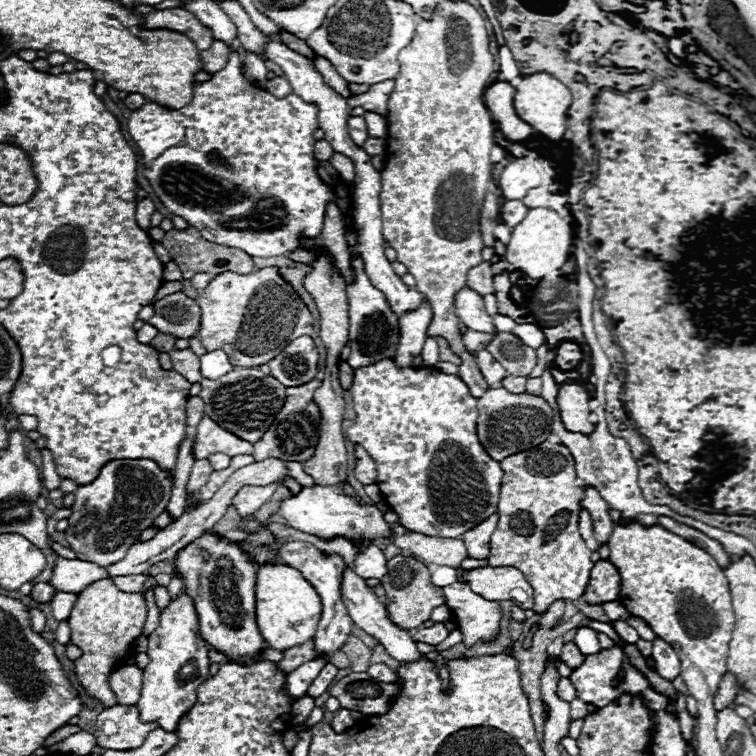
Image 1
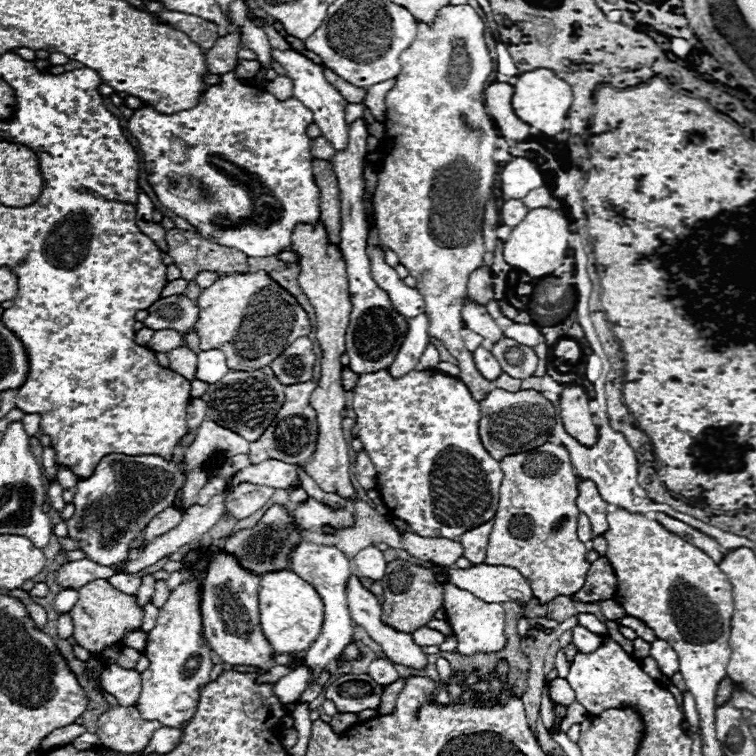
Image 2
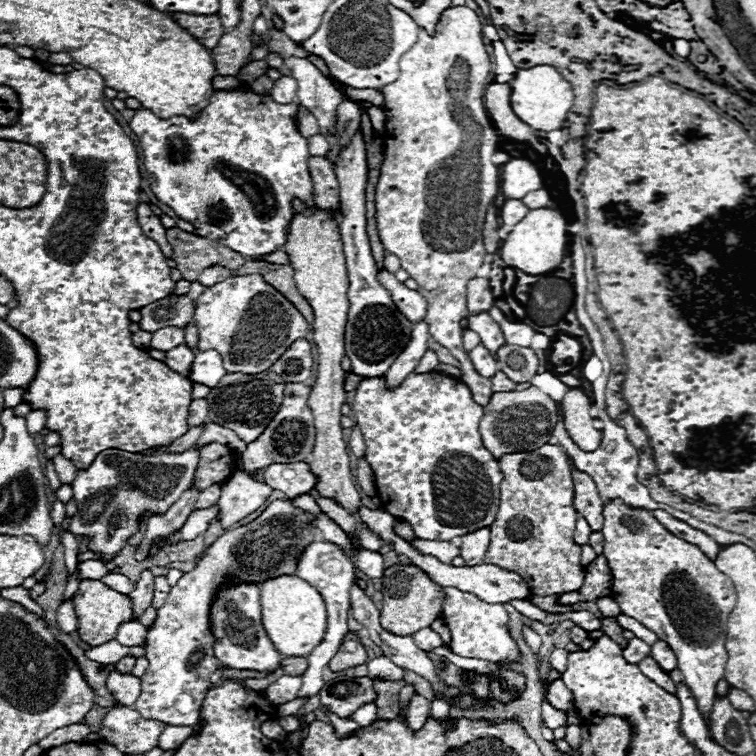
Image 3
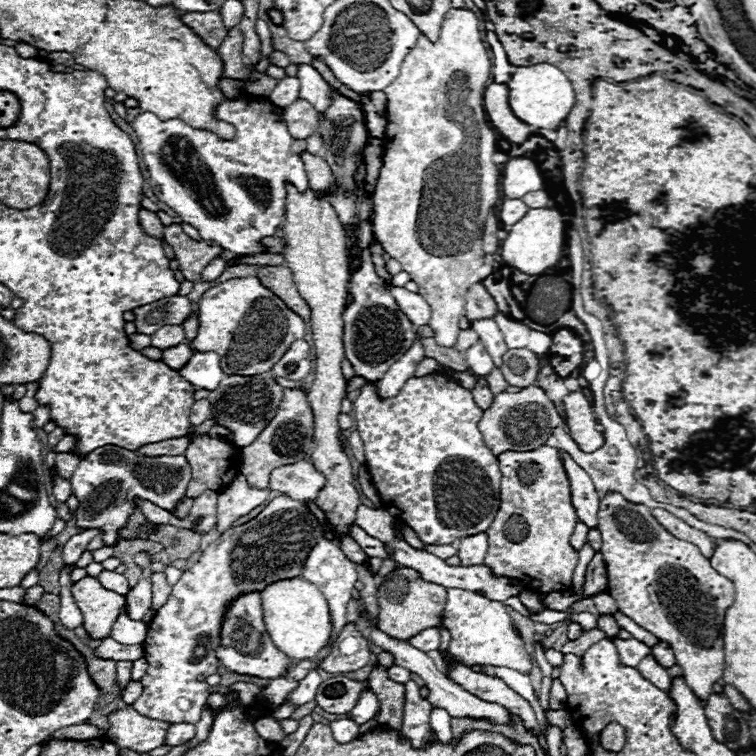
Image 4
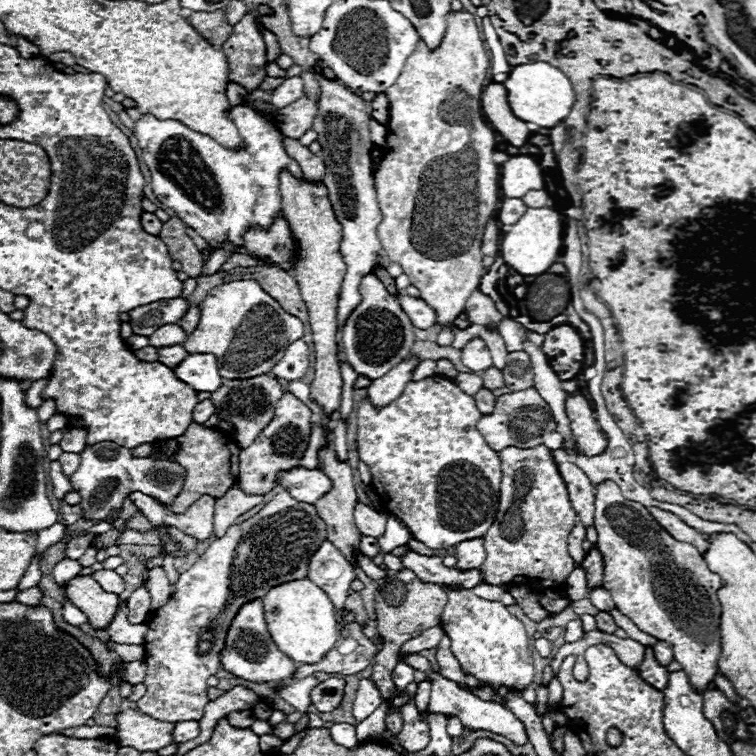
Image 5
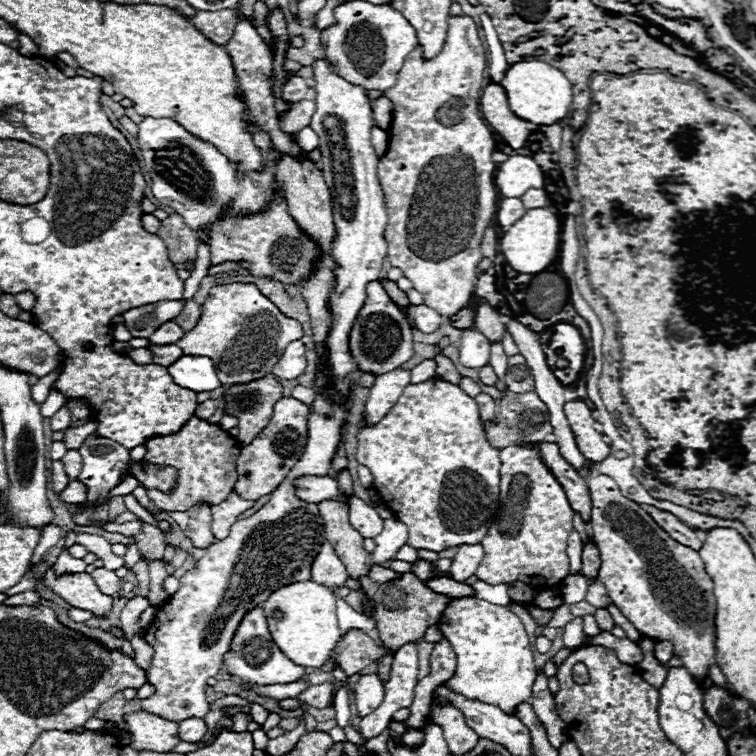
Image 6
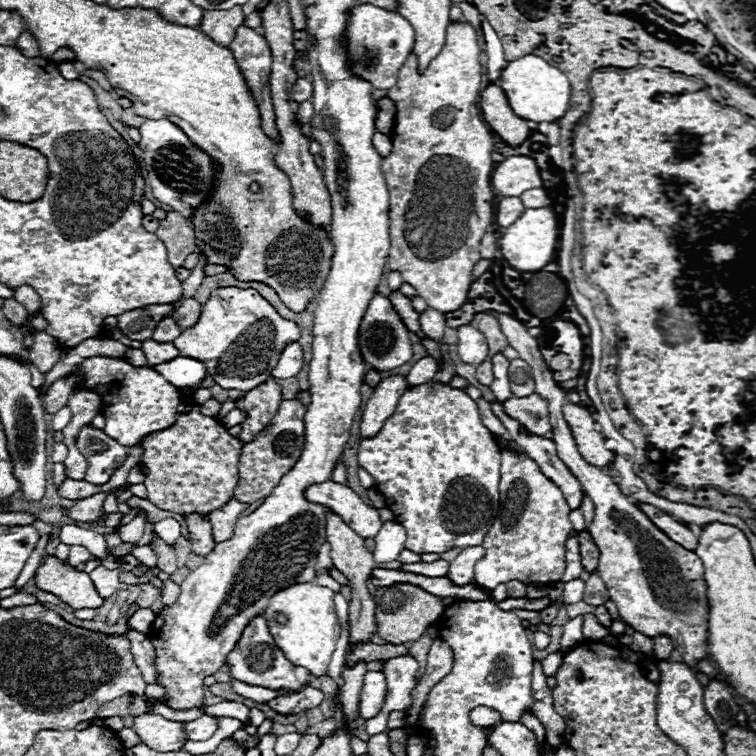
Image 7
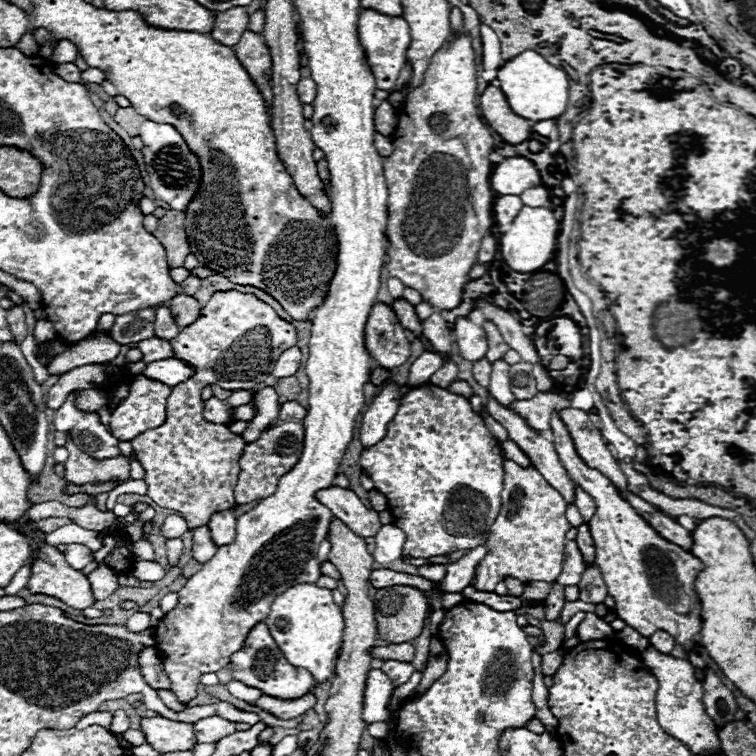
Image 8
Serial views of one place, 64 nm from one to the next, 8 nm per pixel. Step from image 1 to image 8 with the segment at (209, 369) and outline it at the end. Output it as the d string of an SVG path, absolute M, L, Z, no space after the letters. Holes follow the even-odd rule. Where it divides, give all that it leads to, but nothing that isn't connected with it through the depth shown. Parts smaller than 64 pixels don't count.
M178 358L150 362L150 364L146 364L146 370L144 370L144 374L148 378L160 380L160 382L164 382L168 386L176 386L176 384L186 382L188 378L194 376L194 372L196 372L194 366L188 366L186 362L182 362Z

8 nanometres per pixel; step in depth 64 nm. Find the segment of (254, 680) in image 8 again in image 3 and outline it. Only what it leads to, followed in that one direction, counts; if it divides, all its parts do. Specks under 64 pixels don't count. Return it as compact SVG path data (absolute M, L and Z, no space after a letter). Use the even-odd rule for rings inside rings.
M222 584L210 608L210 614L214 614L214 638L218 638L218 642L214 642L214 654L224 666L260 672L272 672L280 666L282 656L278 654L278 650L274 650L274 644L266 636L262 626L258 584Z

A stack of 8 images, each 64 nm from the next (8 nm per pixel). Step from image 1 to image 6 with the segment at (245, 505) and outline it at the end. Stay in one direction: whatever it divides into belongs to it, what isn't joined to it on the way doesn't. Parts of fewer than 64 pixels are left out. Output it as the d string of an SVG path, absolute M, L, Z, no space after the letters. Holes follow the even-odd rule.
M232 490L232 492L228 494L226 502L214 506L214 510L212 510L212 534L214 534L214 538L216 538L216 540L226 538L230 526L238 520L238 516L240 516L244 510L252 508L252 506L254 506L254 502L240 498L240 496Z

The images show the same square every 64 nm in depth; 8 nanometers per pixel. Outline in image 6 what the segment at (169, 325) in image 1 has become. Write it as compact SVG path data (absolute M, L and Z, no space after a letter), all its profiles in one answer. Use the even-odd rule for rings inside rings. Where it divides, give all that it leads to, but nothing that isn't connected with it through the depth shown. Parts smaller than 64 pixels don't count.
M162 300L124 312L124 324L134 338L150 338L150 334L168 320L174 320L184 308L184 300Z

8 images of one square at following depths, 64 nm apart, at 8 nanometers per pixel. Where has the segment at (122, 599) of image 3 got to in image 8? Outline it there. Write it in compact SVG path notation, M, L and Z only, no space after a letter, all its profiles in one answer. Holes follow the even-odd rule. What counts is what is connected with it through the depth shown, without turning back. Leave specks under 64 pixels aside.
M12 524L14 528L18 530L34 530L34 540L32 540L32 548L38 548L40 546L40 558L34 562L32 566L32 576L30 576L30 582L28 582L28 588L36 594L46 594L46 596L54 596L58 600L62 600L66 606L70 608L76 608L76 610L84 610L84 608L90 608L94 606L94 594L92 594L92 588L90 588L90 582L88 578L74 570L62 552L58 552L54 546L48 546L44 544L44 534L40 534L32 524Z

